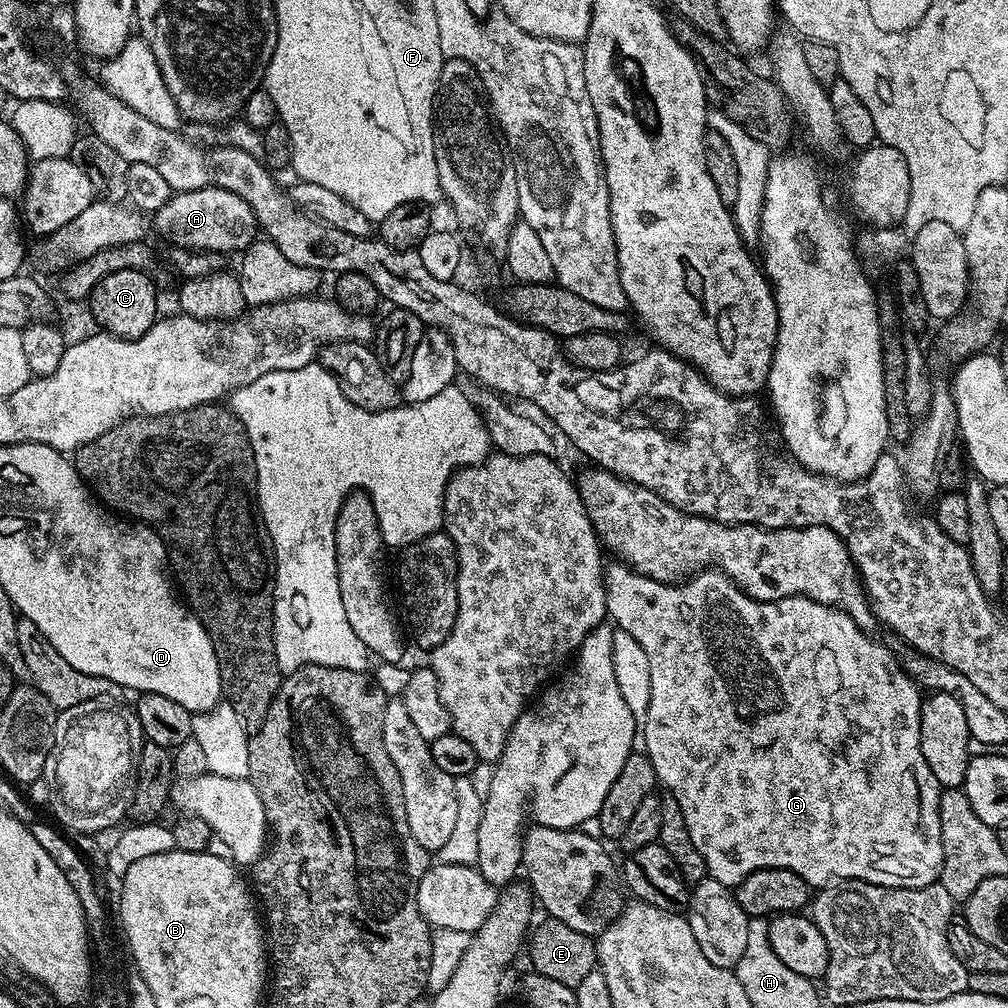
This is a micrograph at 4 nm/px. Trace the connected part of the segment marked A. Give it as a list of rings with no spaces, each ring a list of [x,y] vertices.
[[[209,186],[173,194],[166,202],[166,206],[162,206],[162,210],[155,212],[154,228],[155,231],[157,228],[169,240],[169,245],[178,248],[190,248],[198,252],[222,252],[225,254],[236,252],[235,254],[240,254],[243,253],[244,249],[249,248],[258,236],[254,210],[250,210],[250,206],[246,202],[242,202],[242,198],[238,198],[230,190],[219,186]]]

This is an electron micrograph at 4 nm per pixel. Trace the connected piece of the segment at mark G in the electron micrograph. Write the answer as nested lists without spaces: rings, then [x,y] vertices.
[[[612,562],[604,569],[604,589],[606,590],[606,606],[611,623],[619,631],[628,632],[646,650],[646,658],[650,662],[650,706],[642,717],[642,745],[643,751],[650,758],[656,771],[657,781],[668,787],[667,791],[678,802],[682,810],[682,818],[686,818],[686,830],[690,830],[690,842],[698,846],[698,854],[702,854],[702,862],[706,862],[708,876],[722,882],[726,887],[735,889],[750,874],[767,868],[785,868],[798,878],[802,878],[813,889],[819,890],[835,884],[838,880],[861,880],[867,884],[877,884],[887,888],[921,888],[937,883],[944,861],[944,847],[942,846],[942,826],[940,825],[940,793],[942,791],[938,778],[934,778],[934,770],[930,770],[930,762],[922,755],[920,741],[920,705],[922,692],[915,680],[904,671],[904,665],[884,644],[879,644],[865,629],[860,628],[842,610],[826,606],[822,602],[814,602],[805,596],[787,596],[781,600],[755,600],[750,598],[724,572],[705,570],[697,572],[695,576],[683,582],[663,584],[661,580],[651,580],[648,576],[638,574],[623,562]]]

